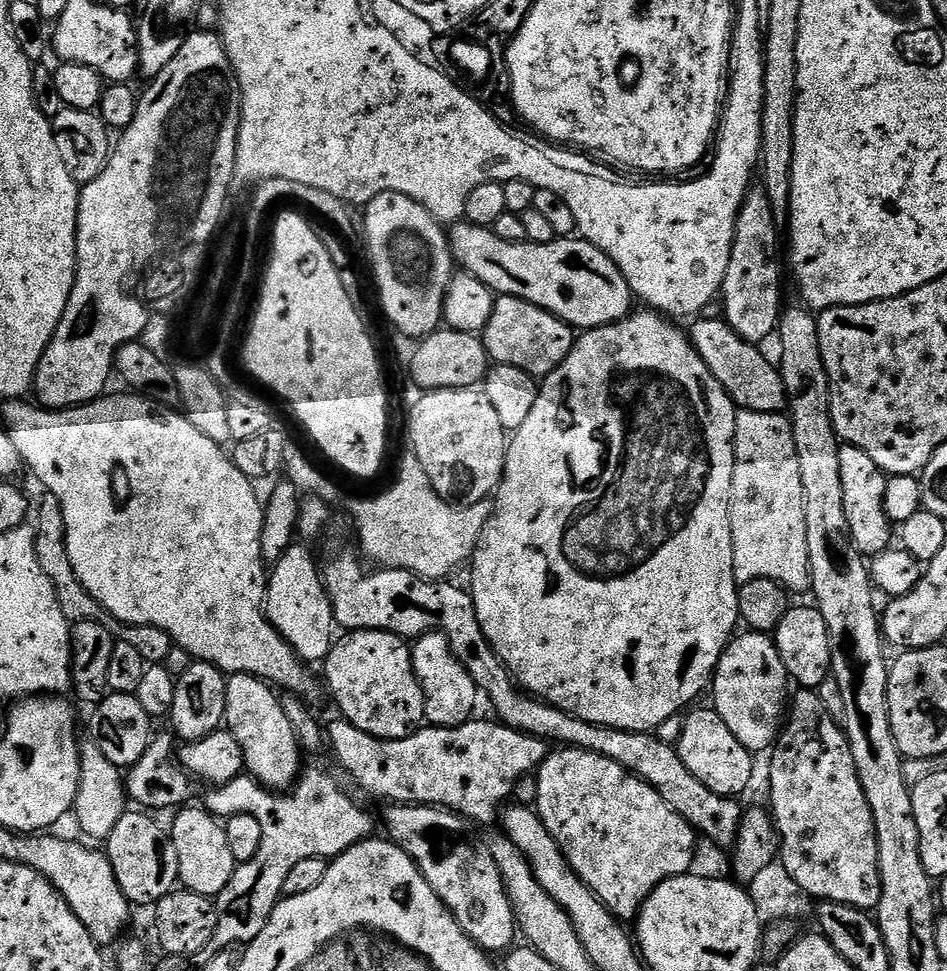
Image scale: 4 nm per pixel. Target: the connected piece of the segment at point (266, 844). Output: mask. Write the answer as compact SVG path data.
M312 768L307 772L308 769L297 779L294 787L285 792L264 787L251 774L238 775L230 782L207 789L209 792L206 807L213 816L227 818L238 814L250 814L258 818L258 826L262 826L262 846L258 846L258 854L254 854L250 862L239 865L228 885L220 891L218 897L220 917L210 945L212 952L221 952L233 946L247 946L254 938L258 938L258 934L262 934L266 922L270 922L270 914L284 896L286 877L290 875L290 870L295 864L315 856L325 858L341 856L350 846L369 839L373 835L371 814L363 812L340 789L339 782L330 773L323 772L320 768Z

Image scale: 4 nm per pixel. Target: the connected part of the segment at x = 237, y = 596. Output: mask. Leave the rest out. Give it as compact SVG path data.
M108 394L91 404L63 410L49 410L35 403L27 404L29 401L24 398L9 400L3 405L3 427L7 428L12 441L18 446L27 471L29 468L44 483L43 491L58 498L62 506L62 518L66 518L66 550L70 554L70 566L74 566L74 574L78 574L84 589L122 624L158 626L158 630L166 630L166 634L170 634L175 647L186 650L197 661L213 664L225 674L241 672L258 676L284 692L304 694L312 684L307 670L304 669L307 668L305 661L277 634L275 626L268 621L266 615L268 576L262 554L264 504L262 496L256 493L257 485L248 480L246 474L238 470L231 455L221 445L206 438L206 434L202 434L202 430L198 430L198 426L194 426L194 422L190 422L183 411L167 404L158 404L140 394L128 395L132 396Z

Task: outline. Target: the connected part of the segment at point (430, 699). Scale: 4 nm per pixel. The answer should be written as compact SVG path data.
M428 632L411 645L412 665L424 691L424 718L438 728L457 728L473 719L478 689L472 675L454 654L450 642L441 632Z

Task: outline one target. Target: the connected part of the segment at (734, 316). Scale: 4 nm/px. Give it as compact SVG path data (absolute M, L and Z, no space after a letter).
M754 186L744 196L735 224L730 266L721 288L723 315L726 323L745 341L762 343L779 327L780 260L778 258L778 225L773 217L769 196L762 186Z

